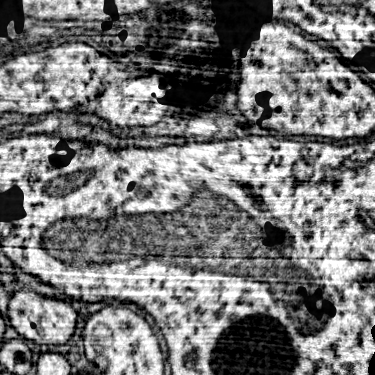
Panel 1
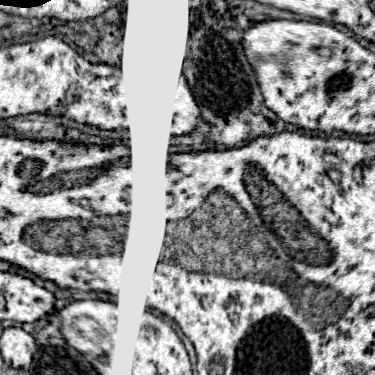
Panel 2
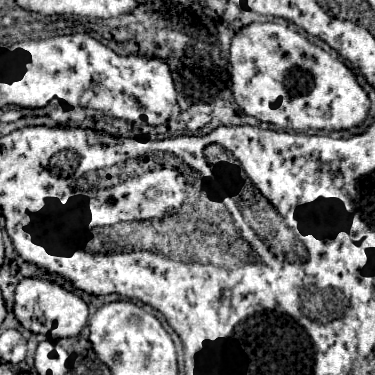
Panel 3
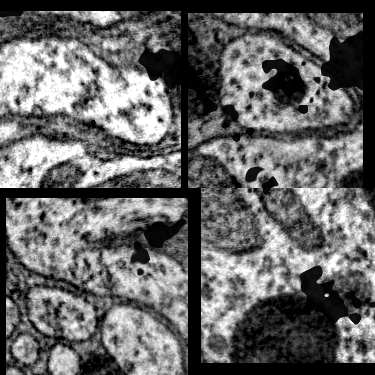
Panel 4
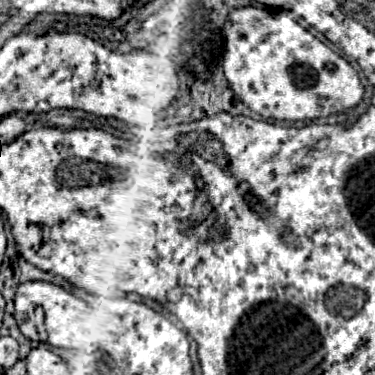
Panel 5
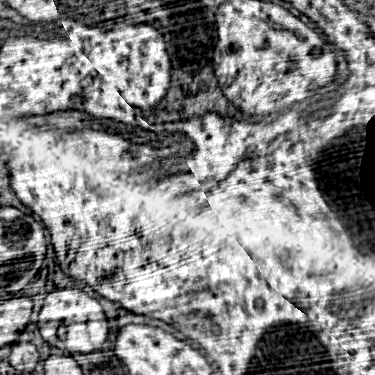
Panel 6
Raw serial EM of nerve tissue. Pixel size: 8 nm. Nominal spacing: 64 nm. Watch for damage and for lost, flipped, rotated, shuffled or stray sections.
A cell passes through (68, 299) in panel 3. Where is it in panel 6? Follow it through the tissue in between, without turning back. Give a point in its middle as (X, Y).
(68, 318)

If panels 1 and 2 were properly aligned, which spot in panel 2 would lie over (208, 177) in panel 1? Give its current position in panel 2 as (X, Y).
(230, 184)

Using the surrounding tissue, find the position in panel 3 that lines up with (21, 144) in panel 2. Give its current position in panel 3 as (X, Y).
(51, 137)

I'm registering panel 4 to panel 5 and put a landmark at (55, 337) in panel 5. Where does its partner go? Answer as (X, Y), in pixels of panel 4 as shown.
(72, 332)

